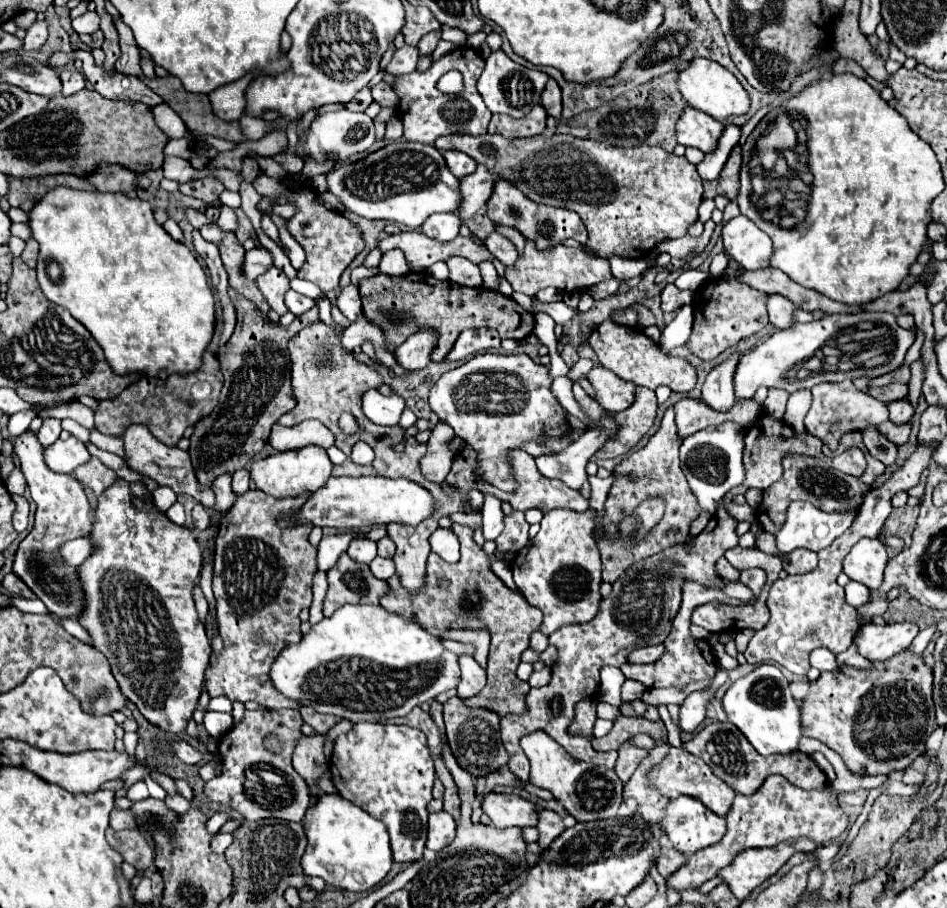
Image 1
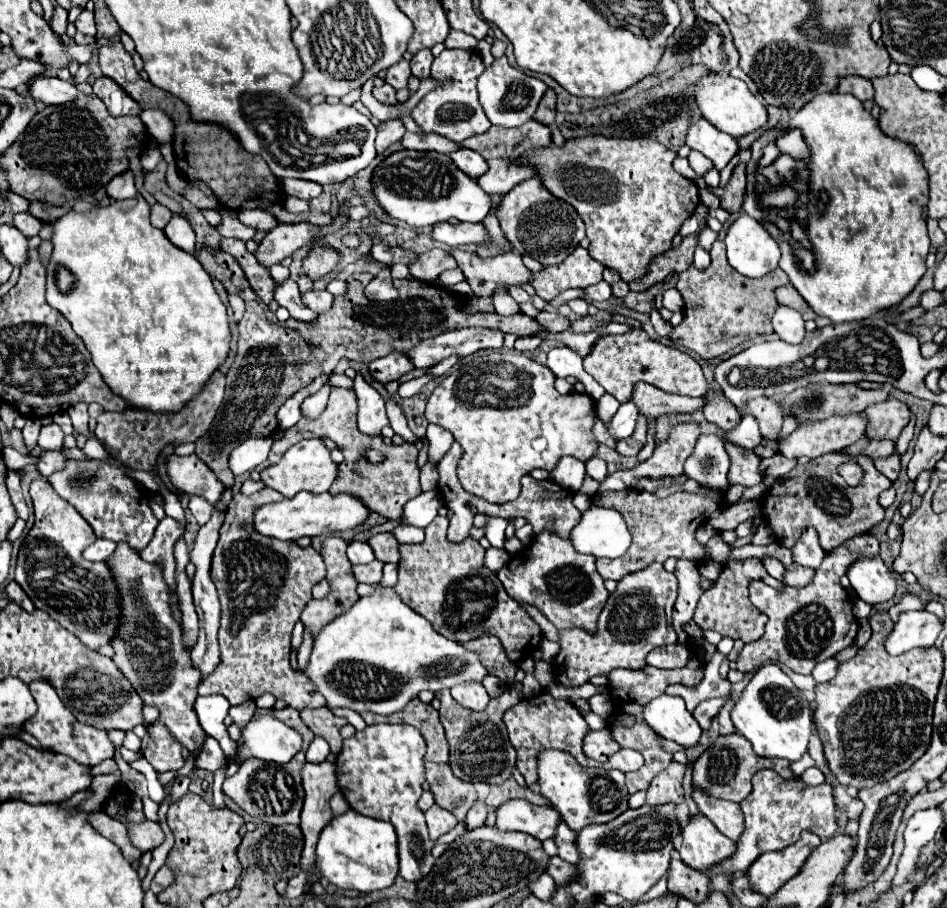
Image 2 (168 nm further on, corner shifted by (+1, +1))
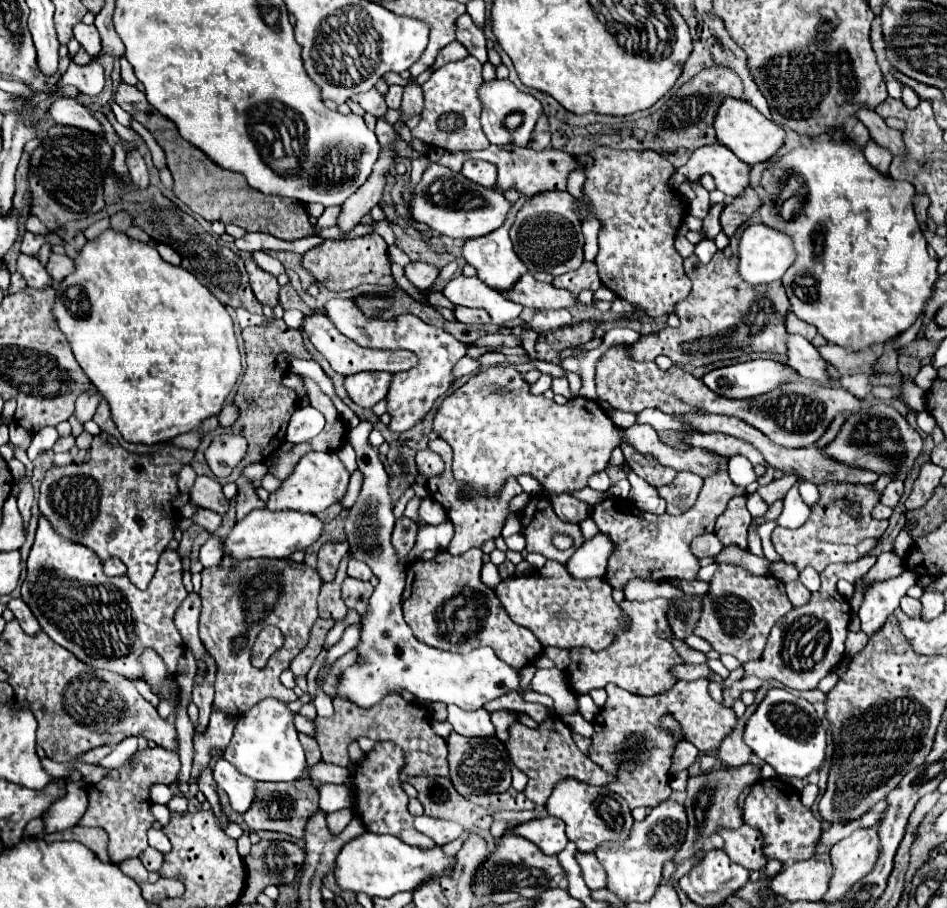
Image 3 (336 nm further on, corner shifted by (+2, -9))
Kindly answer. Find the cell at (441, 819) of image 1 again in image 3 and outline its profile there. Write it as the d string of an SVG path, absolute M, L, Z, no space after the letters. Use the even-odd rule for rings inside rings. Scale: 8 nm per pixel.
M416 816L414 826L418 832L430 836L438 846L444 846L456 838L462 836L462 826L456 822L448 822L448 820L440 820L440 818L432 818L432 816Z

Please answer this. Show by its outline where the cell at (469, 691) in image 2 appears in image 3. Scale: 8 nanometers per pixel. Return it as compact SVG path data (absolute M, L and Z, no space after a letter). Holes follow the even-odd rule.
M448 706L448 722L462 736L494 736L490 712L484 708L466 712L458 706Z

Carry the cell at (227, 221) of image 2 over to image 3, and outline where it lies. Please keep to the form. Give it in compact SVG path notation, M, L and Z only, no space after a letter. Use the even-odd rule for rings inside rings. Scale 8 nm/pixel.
M244 234L242 238L234 240L234 246L244 252L254 252L254 250L288 250L290 242L280 240L272 234Z

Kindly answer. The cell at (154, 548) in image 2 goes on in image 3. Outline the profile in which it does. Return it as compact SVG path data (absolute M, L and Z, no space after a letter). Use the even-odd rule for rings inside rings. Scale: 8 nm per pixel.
M40 514L26 568L26 580L20 586L22 600L36 616L42 630L76 658L126 678L142 678L136 658L144 648L154 648L164 658L168 672L176 672L184 642L174 624L174 614L188 596L182 584L182 564L176 550L166 548L160 554L158 568L148 588L142 592L130 582L128 574L106 576L100 558L90 548L60 536L48 518Z

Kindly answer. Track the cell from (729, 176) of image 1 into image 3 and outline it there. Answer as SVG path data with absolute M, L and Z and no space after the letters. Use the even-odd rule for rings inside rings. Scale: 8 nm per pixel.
M748 186L744 190L744 194L736 196L732 200L730 206L724 206L722 214L720 214L720 224L722 224L722 230L726 236L732 236L736 232L736 228L746 222L760 206L760 198L758 194Z

